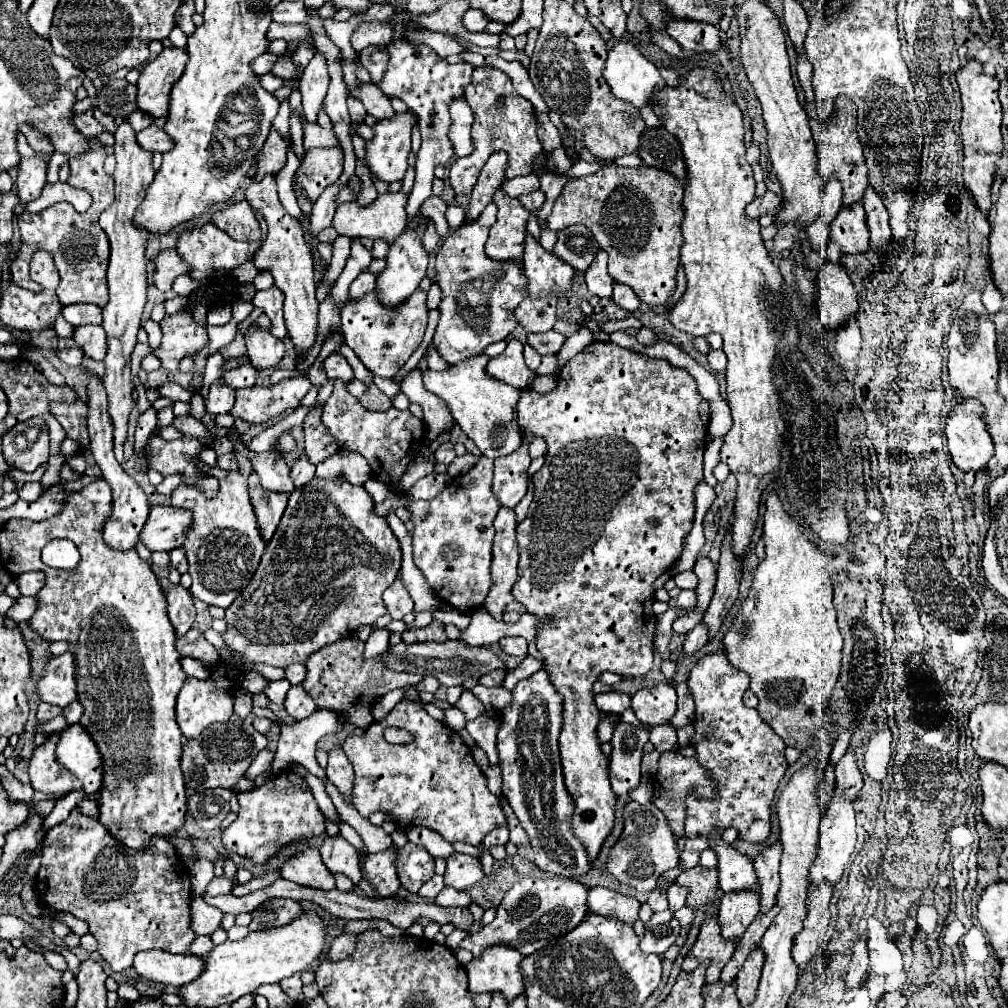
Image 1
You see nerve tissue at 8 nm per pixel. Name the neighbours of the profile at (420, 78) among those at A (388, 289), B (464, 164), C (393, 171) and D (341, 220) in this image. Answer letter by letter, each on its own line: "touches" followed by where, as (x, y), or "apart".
A: touches (414, 217)
B: touches (468, 83)
C: touches (415, 115)
D: touches (405, 210)

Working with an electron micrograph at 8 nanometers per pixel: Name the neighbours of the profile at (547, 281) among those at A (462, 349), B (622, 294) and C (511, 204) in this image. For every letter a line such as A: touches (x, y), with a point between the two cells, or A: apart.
A: touches (526, 276)
B: apart
C: touches (523, 244)

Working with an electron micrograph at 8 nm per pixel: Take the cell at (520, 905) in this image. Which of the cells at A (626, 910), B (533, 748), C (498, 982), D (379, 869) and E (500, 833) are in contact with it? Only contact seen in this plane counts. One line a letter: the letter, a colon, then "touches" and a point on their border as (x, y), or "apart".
A: touches (586, 901)
B: touches (562, 876)
C: touches (500, 943)
D: apart
E: apart

